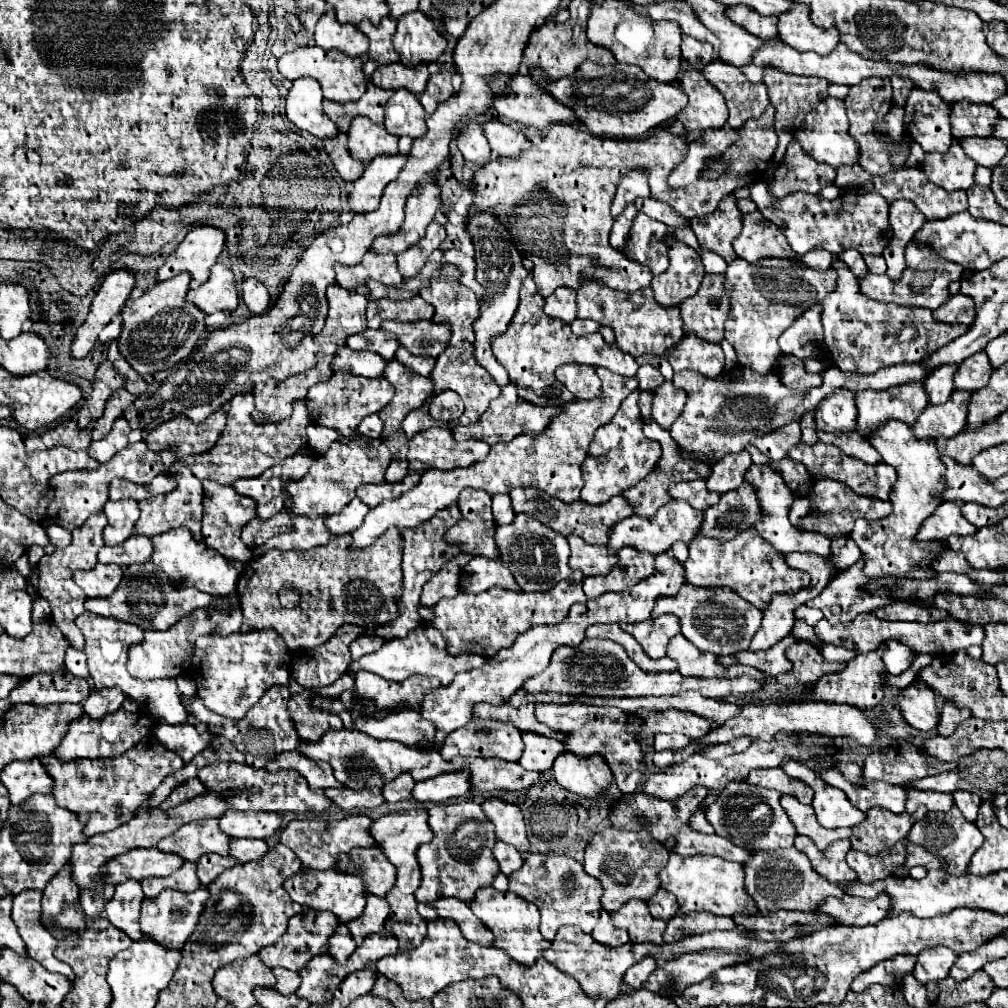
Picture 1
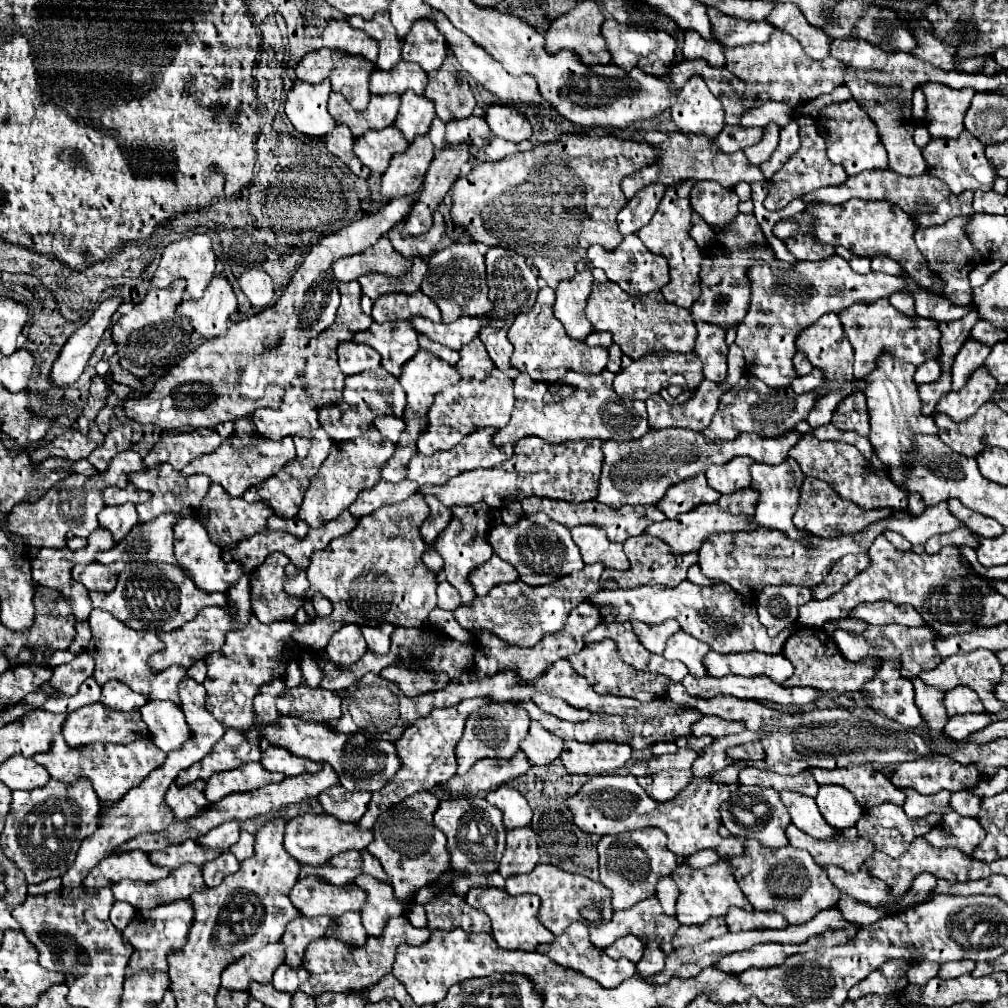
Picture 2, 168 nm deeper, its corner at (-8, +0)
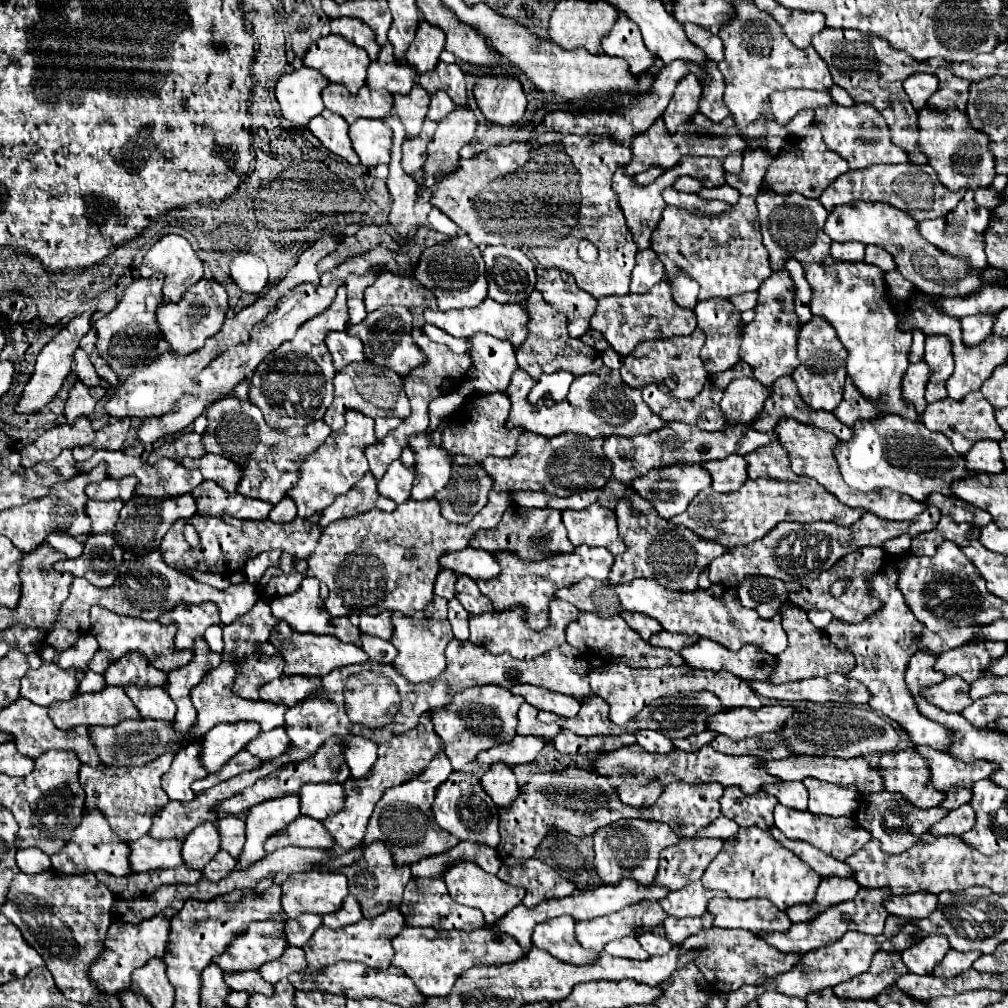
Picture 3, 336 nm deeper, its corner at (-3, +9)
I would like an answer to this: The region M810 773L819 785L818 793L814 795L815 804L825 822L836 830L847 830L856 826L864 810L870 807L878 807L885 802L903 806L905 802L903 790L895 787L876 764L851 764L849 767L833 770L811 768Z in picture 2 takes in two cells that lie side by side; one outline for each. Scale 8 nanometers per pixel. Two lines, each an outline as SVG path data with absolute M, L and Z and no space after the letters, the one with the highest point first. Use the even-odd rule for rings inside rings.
M851 764L833 770L811 768L810 773L818 785L839 785L850 791L863 810L885 802L900 806L905 802L903 790L895 787L876 764Z
M819 785L814 801L825 822L836 830L856 826L863 816L864 810L857 804L855 796L839 785Z

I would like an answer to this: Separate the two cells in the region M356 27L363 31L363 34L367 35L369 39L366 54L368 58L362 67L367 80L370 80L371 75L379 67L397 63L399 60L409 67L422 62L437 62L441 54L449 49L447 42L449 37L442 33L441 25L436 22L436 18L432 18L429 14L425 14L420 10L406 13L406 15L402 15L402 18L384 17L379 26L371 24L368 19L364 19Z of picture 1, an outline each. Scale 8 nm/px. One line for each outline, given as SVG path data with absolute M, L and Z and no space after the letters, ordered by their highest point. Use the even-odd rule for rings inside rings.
M418 10L398 18L392 42L402 63L413 67L422 62L437 62L449 49L448 39L436 18Z
M384 17L381 24L376 26L364 19L362 23L356 25L364 35L369 39L369 47L367 50L367 61L363 65L363 74L367 80L370 80L371 75L379 69L390 63L397 63L400 58L399 54L393 48L392 38L395 34L398 18Z

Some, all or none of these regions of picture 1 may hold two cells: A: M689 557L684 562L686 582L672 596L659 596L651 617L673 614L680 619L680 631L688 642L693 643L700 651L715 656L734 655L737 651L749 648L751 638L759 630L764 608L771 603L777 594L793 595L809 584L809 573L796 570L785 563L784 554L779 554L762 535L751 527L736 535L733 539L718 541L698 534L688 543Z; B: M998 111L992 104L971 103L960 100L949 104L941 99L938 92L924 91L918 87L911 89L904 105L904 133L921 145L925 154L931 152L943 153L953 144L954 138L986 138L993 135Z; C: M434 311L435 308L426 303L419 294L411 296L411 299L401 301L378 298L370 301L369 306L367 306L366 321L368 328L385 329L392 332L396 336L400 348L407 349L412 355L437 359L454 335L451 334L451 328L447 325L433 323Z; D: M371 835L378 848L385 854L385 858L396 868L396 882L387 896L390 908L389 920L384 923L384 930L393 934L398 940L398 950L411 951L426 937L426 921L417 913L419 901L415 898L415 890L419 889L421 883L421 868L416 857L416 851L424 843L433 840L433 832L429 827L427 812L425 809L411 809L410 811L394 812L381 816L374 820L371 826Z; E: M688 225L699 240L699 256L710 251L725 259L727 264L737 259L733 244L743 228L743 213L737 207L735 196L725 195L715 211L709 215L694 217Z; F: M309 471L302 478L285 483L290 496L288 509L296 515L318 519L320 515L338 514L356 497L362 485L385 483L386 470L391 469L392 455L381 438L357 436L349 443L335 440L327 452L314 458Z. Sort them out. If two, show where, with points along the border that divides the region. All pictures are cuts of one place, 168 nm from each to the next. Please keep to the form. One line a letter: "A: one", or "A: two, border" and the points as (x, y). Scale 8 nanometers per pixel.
A: two, border (685, 582), (699, 587), (727, 586), (761, 610)
B: two, border (950, 104), (948, 114), (949, 125), (954, 137)
C: two, border (431, 320), (387, 321), (382, 326), (383, 328)
D: one
E: one
F: one

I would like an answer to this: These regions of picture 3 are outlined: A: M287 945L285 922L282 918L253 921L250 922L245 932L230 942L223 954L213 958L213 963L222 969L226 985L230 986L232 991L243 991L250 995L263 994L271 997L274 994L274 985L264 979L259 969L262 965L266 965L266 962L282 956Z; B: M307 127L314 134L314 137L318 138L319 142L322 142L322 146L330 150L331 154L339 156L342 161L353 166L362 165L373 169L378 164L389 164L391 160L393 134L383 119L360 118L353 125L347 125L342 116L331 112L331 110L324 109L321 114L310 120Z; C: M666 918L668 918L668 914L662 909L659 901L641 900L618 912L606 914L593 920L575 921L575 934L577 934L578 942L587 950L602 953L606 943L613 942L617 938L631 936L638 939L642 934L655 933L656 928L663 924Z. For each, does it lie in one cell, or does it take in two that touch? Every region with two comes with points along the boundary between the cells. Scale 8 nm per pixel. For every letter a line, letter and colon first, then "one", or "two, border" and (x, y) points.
A: two, border (258, 970), (241, 972), (224, 973)
B: two, border (349, 125), (349, 140), (361, 164)
C: one

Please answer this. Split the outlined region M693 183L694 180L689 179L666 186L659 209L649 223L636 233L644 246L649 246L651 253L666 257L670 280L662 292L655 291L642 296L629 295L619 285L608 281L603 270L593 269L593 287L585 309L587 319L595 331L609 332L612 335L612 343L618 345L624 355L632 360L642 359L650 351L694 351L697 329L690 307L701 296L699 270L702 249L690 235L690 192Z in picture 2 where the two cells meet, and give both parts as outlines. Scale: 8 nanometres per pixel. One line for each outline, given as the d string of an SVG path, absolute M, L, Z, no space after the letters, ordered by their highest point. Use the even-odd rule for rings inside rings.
M682 180L677 184L666 186L666 192L659 209L653 215L649 223L638 231L637 236L643 241L644 246L649 246L651 253L666 257L670 280L662 289L662 295L667 303L673 306L690 310L690 307L701 296L699 270L702 262L702 249L691 238L692 207L690 205L690 192L694 180Z
M595 268L592 275L593 287L585 314L592 329L597 332L609 332L612 335L612 343L618 345L624 355L638 360L650 351L694 351L697 329L690 310L667 303L662 292L658 291L642 296L629 295L619 285L608 281L603 270Z

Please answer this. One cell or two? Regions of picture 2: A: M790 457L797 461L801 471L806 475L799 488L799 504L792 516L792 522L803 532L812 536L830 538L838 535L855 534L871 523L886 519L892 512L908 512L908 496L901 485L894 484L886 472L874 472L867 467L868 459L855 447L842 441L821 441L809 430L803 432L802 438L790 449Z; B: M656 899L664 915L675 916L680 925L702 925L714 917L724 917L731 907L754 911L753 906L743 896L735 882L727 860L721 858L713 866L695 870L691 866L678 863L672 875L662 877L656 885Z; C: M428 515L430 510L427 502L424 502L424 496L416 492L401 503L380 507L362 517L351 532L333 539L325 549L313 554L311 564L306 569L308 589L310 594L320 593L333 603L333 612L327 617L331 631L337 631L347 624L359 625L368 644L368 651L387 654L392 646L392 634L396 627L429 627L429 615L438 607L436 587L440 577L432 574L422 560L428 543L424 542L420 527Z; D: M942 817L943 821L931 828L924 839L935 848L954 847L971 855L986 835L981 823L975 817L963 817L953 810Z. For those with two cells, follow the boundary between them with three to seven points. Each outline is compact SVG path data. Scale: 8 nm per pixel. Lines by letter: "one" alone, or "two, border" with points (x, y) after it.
A: two, border (806, 476), (822, 479), (837, 494), (855, 502), (863, 509), (888, 507), (893, 510)
B: two, border (672, 875), (671, 877), (679, 892), (675, 902), (675, 915)
C: two, border (360, 626), (374, 626), (384, 621), (396, 626)
D: one

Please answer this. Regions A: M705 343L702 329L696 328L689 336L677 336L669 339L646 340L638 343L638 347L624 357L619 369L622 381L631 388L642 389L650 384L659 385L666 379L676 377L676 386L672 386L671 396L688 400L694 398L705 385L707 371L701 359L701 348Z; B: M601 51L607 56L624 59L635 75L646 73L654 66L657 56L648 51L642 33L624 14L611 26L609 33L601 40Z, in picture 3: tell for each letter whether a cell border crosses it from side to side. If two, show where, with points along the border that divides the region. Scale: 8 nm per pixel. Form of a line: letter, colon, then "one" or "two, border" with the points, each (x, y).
A: one
B: one

